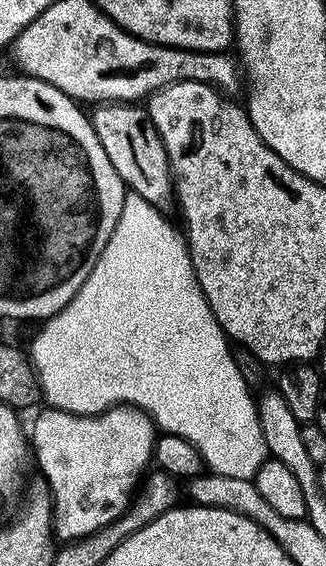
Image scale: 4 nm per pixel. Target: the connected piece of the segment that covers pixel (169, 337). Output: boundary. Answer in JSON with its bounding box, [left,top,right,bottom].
[31,191,269,480]

